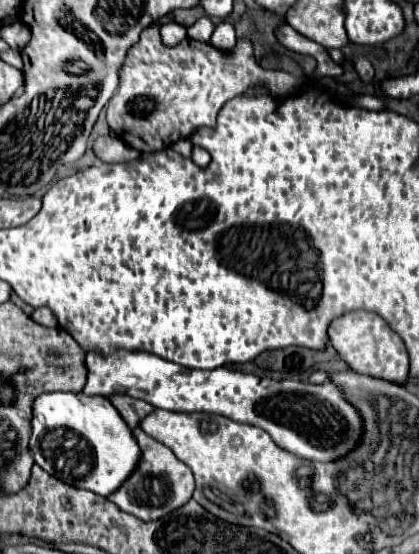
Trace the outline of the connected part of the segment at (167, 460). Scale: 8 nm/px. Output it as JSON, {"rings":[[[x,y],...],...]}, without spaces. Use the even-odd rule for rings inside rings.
{"rings":[[[140,428],[134,430],[134,436],[142,450],[142,460],[140,460],[138,468],[134,470],[134,474],[122,484],[122,488],[118,492],[114,492],[110,496],[110,500],[120,510],[130,512],[142,520],[158,520],[158,518],[174,512],[176,508],[184,506],[192,498],[194,476],[192,476],[192,470],[184,462],[180,462],[168,446],[160,444],[158,440],[154,440]]]}

